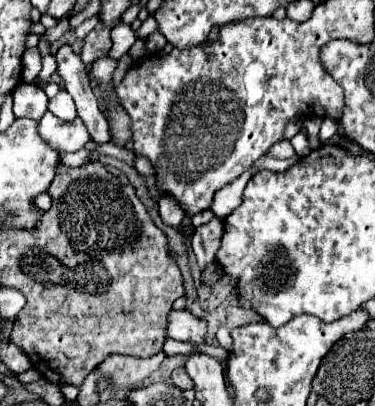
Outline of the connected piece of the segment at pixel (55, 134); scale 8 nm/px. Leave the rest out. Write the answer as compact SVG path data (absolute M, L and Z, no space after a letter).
M47 111L39 121L39 133L57 151L79 151L91 139L87 127L79 117L65 123L51 111Z

